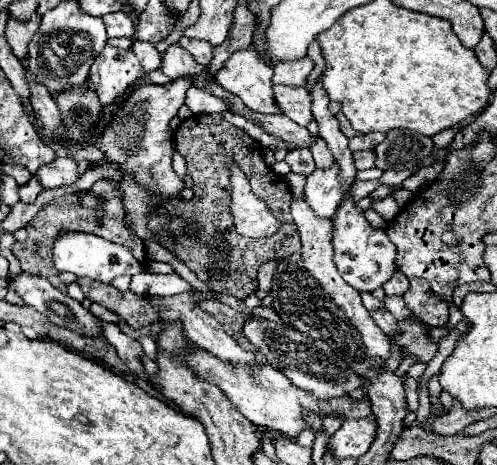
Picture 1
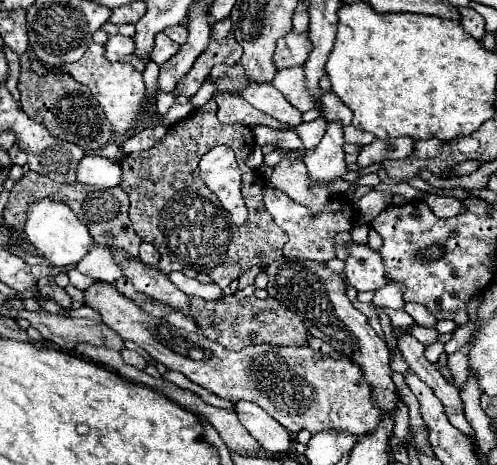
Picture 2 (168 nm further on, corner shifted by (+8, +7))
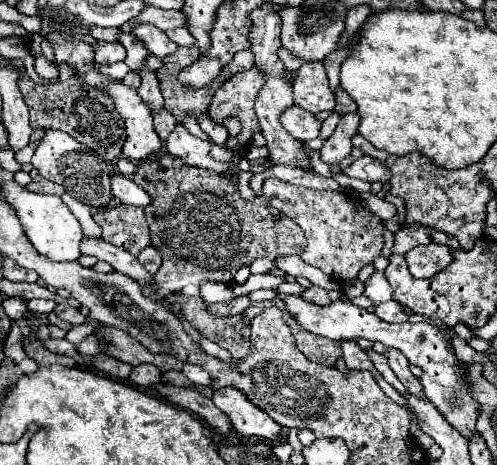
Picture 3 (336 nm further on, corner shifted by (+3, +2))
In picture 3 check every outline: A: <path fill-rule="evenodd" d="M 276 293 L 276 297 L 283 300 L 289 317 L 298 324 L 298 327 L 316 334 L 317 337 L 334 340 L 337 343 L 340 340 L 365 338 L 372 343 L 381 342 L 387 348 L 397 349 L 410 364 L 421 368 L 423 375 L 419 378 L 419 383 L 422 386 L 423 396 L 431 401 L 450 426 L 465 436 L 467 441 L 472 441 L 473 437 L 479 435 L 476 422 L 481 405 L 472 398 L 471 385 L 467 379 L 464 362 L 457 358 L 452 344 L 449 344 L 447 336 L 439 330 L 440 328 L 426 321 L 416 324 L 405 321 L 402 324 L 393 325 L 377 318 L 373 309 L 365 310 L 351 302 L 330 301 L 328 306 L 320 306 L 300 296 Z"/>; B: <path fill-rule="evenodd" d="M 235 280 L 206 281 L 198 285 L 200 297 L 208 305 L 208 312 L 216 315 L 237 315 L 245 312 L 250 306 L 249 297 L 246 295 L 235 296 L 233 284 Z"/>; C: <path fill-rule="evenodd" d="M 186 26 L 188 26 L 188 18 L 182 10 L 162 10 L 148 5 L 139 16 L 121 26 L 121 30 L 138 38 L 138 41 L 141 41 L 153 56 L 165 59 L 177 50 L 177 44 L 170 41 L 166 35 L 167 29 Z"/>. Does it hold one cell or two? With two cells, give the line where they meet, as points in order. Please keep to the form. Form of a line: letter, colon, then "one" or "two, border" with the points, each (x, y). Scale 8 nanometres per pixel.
A: one
B: two, border (238, 298), (226, 303), (216, 302), (208, 305)
C: two, border (165, 31), (153, 23), (141, 22), (135, 25), (130, 32)

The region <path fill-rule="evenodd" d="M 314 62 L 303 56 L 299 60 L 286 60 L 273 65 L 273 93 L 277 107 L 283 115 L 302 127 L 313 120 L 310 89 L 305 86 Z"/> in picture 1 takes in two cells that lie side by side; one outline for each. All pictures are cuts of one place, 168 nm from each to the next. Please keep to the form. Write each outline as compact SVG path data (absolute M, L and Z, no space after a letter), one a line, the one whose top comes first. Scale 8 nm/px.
M308 56L276 63L273 65L273 84L303 86L313 68L314 62Z
M273 84L273 93L277 107L283 115L302 127L308 126L313 120L311 111L310 89L307 86Z

